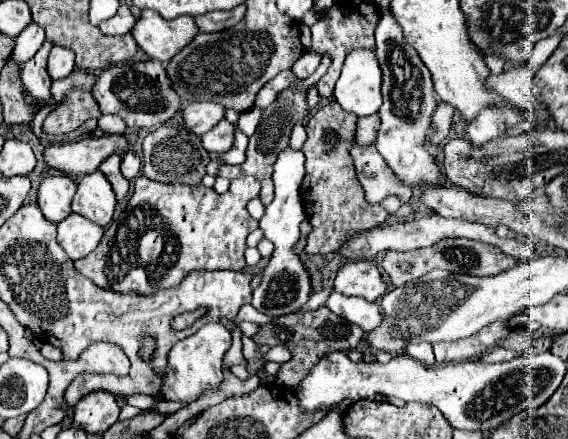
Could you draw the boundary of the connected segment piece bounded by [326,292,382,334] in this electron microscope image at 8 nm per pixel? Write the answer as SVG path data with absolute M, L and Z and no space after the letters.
M332 292L326 306L342 316L344 320L360 326L366 334L376 330L382 324L382 312L376 302L368 302L364 298L354 298L354 296L344 296L338 292Z

